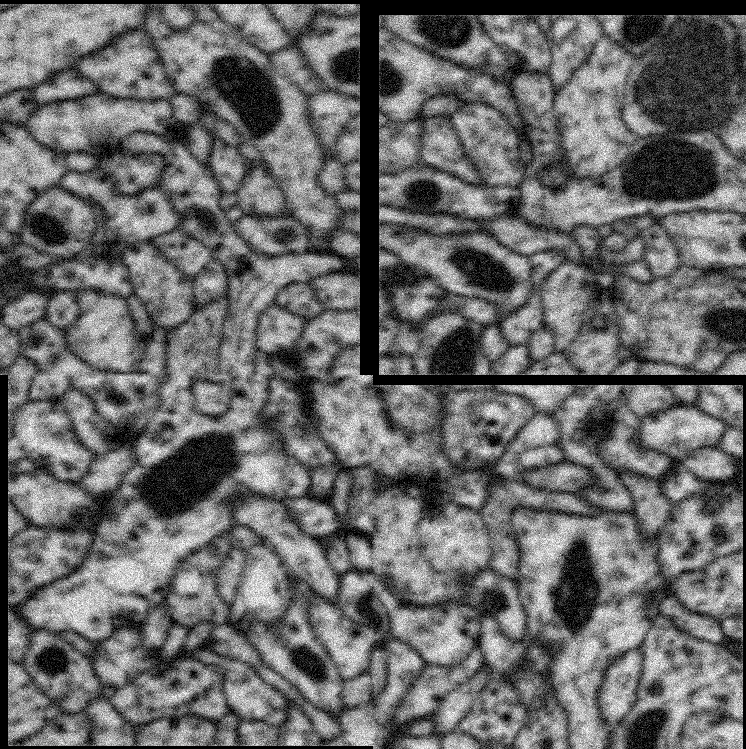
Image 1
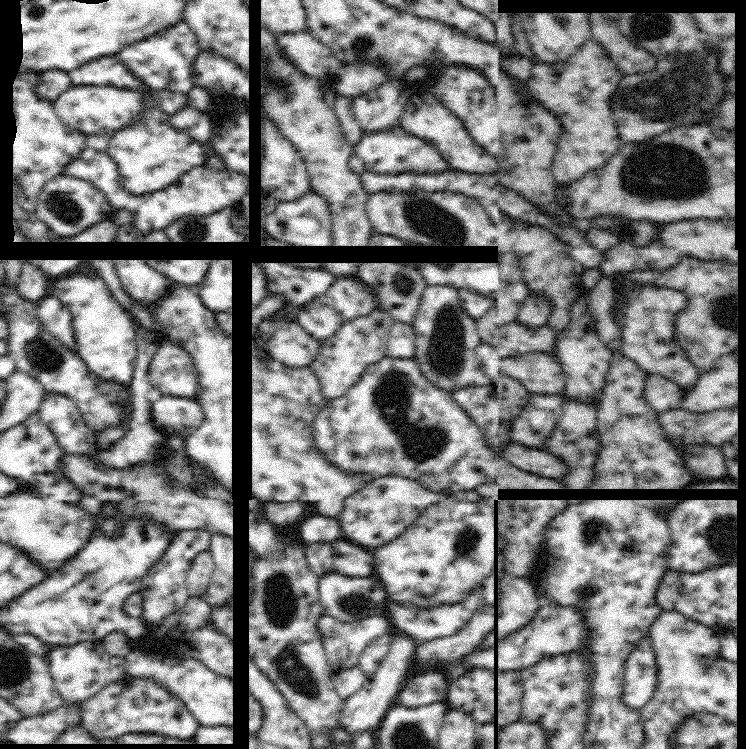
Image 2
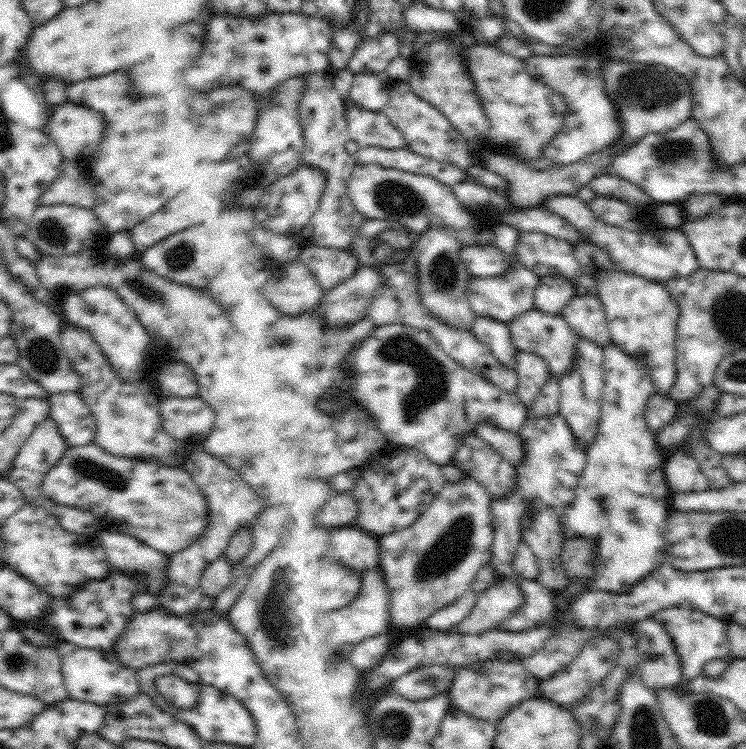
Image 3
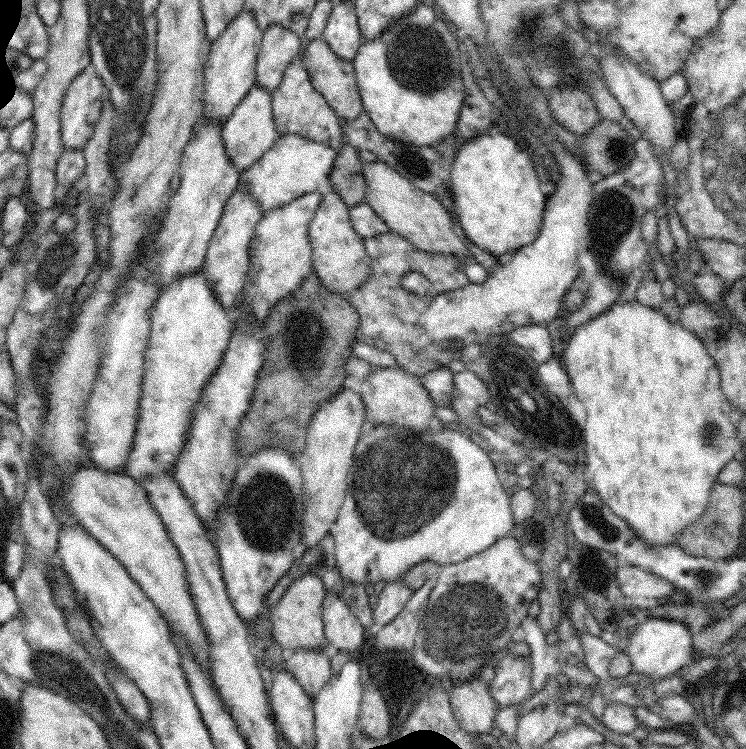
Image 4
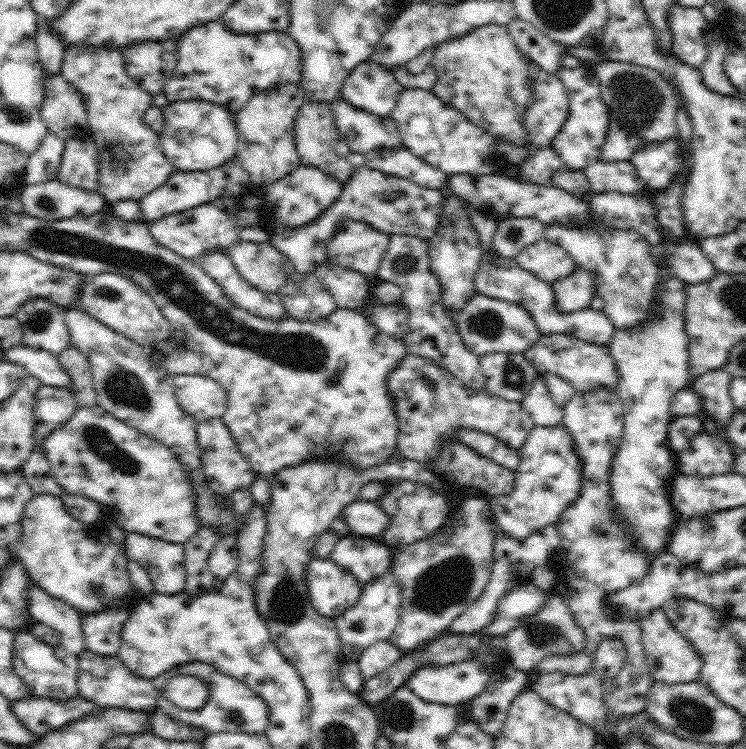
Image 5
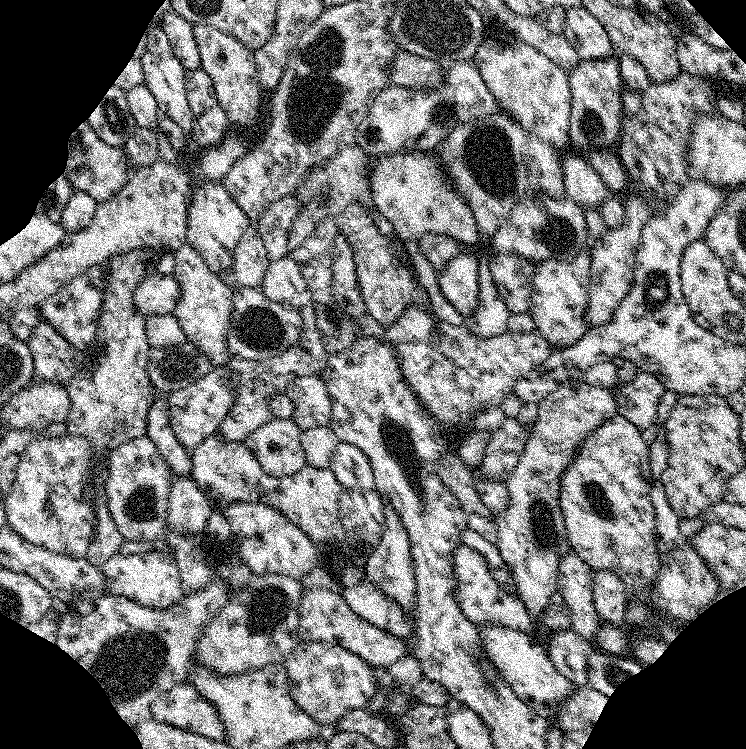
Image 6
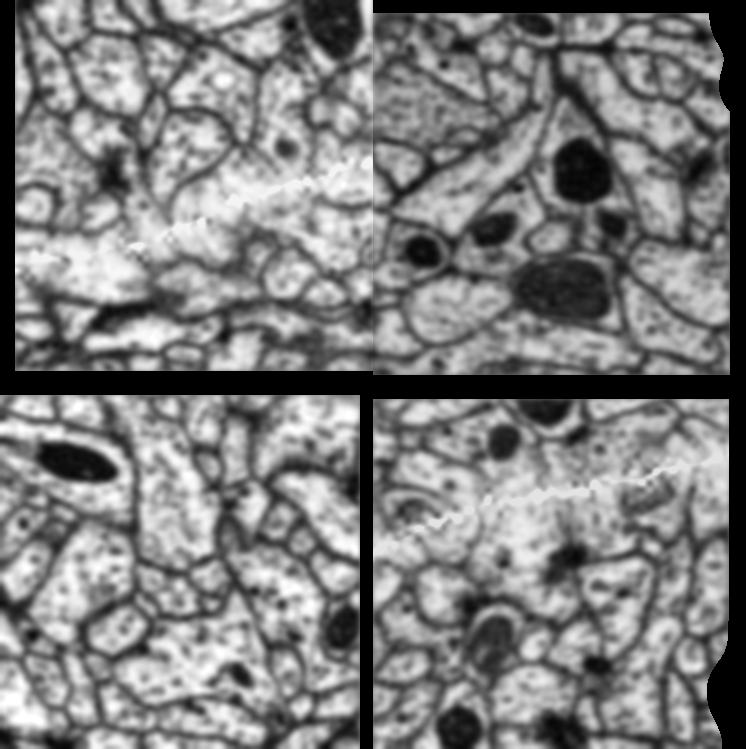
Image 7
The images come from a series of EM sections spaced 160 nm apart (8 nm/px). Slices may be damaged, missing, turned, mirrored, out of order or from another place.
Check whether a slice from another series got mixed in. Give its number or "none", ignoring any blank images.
4

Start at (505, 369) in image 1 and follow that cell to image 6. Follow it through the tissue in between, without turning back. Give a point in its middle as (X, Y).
(215, 220)

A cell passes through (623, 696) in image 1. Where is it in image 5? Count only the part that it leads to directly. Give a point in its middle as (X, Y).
(670, 658)

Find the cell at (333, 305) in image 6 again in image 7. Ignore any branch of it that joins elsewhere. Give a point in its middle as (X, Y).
(509, 96)

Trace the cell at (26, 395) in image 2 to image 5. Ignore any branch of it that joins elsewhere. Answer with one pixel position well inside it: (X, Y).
(7, 433)

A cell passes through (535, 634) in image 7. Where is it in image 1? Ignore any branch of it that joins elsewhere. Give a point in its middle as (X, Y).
(568, 291)

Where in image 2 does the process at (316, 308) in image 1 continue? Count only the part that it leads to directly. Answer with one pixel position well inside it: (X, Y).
(318, 318)

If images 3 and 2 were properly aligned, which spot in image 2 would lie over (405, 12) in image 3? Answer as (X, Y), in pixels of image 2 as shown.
(428, 15)

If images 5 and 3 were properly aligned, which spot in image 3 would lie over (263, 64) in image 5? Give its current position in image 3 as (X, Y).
(289, 45)

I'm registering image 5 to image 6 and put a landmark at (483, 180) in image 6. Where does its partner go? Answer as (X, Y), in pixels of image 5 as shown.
(434, 581)

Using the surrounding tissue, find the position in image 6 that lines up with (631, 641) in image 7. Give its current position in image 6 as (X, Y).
(100, 261)

